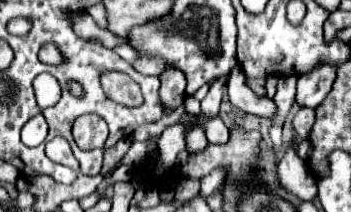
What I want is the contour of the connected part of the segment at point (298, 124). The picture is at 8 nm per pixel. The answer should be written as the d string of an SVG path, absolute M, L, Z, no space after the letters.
M301 108L292 121L293 131L302 138L308 138L310 130L315 122L315 110L311 108Z

